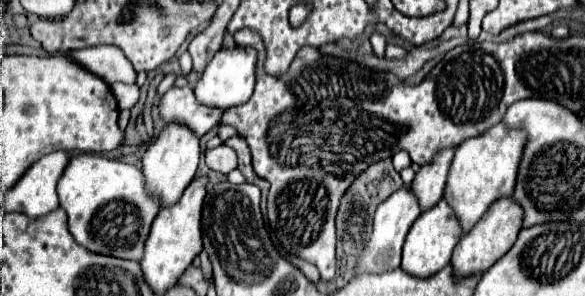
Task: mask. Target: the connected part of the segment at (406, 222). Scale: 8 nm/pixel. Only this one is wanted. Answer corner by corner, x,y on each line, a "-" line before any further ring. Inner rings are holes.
404,185
402,189
394,191
386,201
382,201
376,209
376,215
374,215
372,237
358,257
358,275
392,271
392,267
400,267
400,255
402,255
402,245
404,245
406,233
420,213
422,213
420,203
416,201
416,195
412,193
410,185

